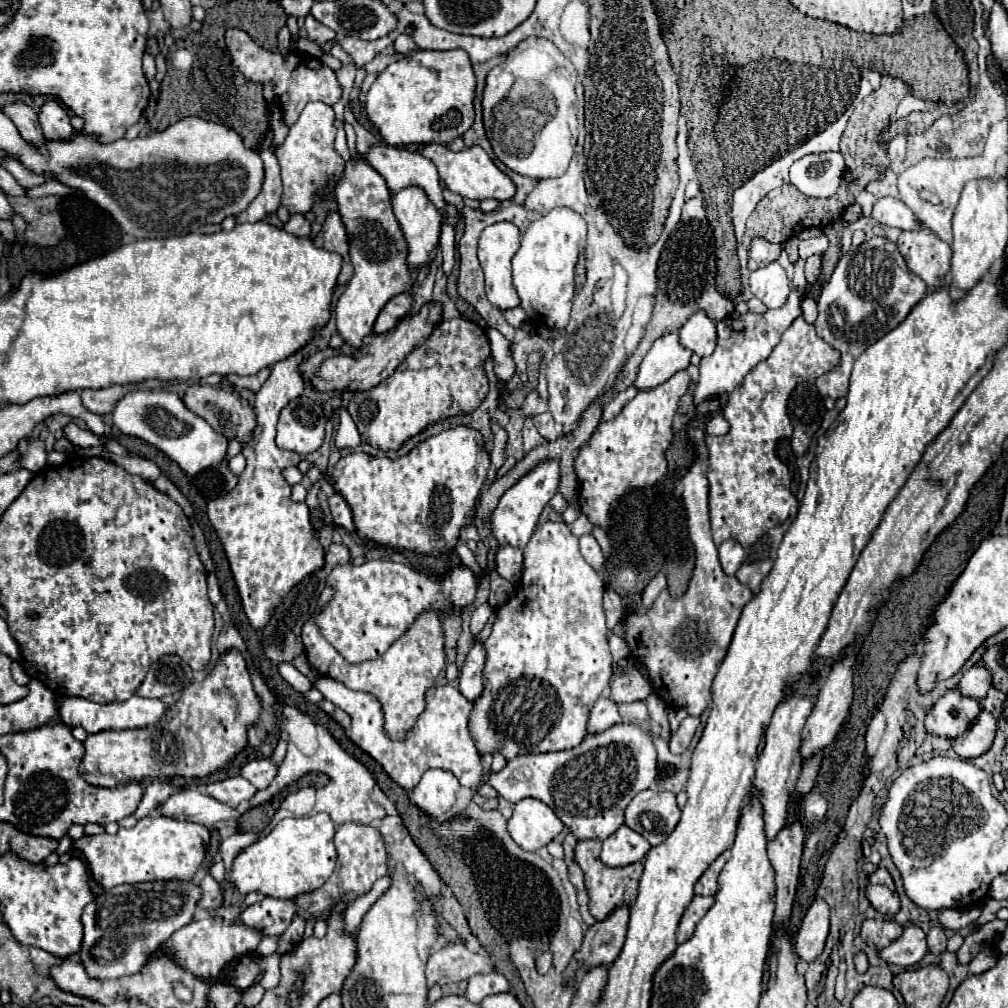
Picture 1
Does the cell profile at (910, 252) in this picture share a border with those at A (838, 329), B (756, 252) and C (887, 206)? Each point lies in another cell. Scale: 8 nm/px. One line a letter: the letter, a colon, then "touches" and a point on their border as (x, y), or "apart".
A: touches (909, 268)
B: apart
C: touches (912, 230)

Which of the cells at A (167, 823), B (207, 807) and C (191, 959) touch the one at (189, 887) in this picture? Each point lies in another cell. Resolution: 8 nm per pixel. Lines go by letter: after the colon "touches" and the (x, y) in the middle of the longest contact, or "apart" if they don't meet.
A: touches (149, 881)
B: apart
C: touches (178, 929)

